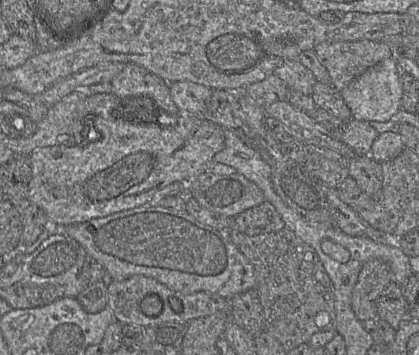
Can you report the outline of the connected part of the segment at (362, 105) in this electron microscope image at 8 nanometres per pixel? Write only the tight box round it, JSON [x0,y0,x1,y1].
[341,58,403,121]

